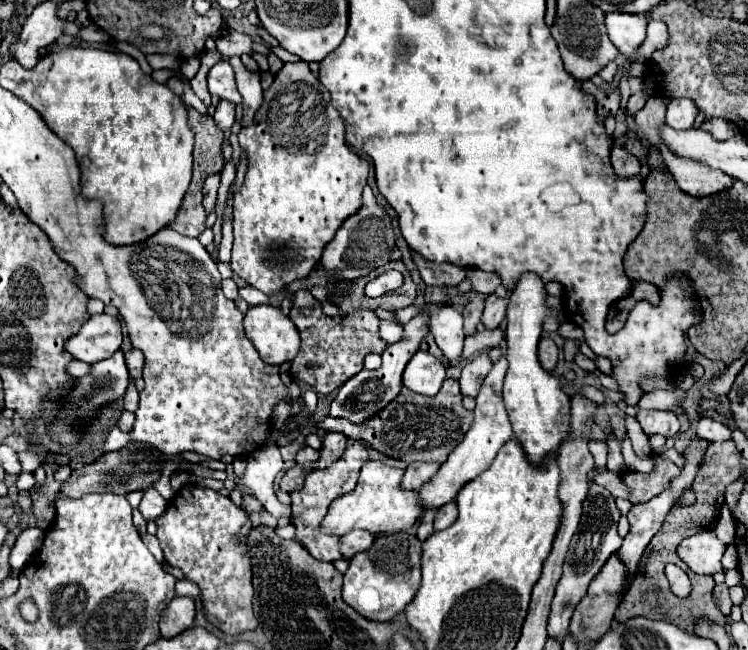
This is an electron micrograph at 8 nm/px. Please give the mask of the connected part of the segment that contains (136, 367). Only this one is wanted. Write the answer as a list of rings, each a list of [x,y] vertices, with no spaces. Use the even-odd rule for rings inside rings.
[[[130,350],[126,354],[126,364],[128,372],[132,378],[142,378],[142,368],[144,368],[144,354],[140,350]]]

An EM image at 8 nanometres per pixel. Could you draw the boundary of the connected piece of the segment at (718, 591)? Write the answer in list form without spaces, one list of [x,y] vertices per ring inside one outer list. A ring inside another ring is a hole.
[[[716,584],[716,588],[714,588],[714,602],[716,602],[716,606],[720,608],[720,612],[722,612],[724,616],[730,616],[732,602],[730,602],[728,586],[726,586],[726,584]]]

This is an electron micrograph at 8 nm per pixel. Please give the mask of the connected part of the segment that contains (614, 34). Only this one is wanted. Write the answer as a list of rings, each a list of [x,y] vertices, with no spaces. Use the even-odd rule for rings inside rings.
[[[624,12],[606,14],[606,30],[610,42],[624,56],[634,56],[646,38],[646,16],[630,16]]]

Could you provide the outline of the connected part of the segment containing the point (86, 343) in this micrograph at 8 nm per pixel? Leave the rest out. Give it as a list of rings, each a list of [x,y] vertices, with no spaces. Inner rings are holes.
[[[98,314],[90,316],[90,320],[80,328],[80,332],[66,342],[66,350],[70,350],[76,360],[96,364],[110,358],[120,348],[120,344],[122,330],[118,318]]]

